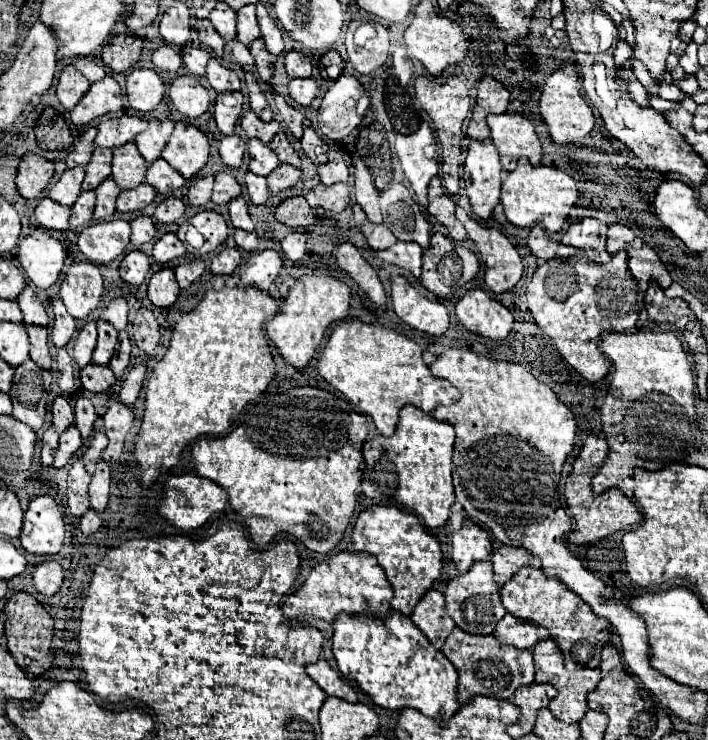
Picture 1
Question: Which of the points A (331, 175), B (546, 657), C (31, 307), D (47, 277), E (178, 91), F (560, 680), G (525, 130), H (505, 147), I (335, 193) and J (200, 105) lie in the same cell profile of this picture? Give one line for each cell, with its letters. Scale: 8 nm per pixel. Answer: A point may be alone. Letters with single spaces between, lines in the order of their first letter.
A
B F
C
D
E J
G H
I

